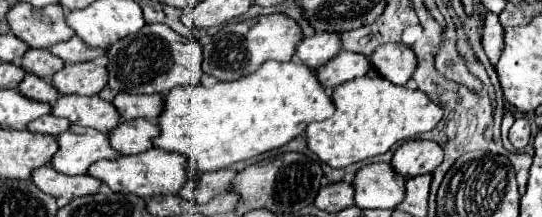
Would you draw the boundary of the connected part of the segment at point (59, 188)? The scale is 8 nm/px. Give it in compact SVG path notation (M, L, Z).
M43 165L43 167L39 167L37 171L33 171L31 181L37 185L37 189L45 191L47 195L67 197L67 199L93 195L93 193L97 193L99 187L101 187L101 181L93 179L91 175L67 177L67 175L63 175L63 173L53 171L49 165Z

